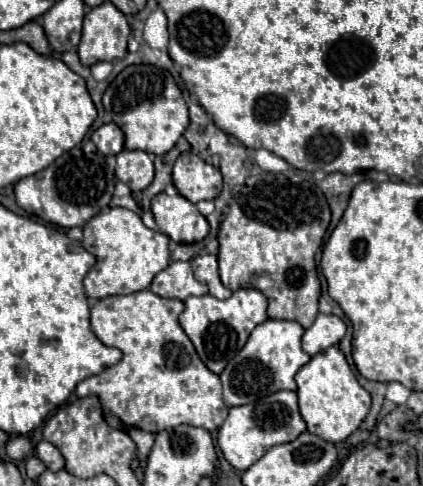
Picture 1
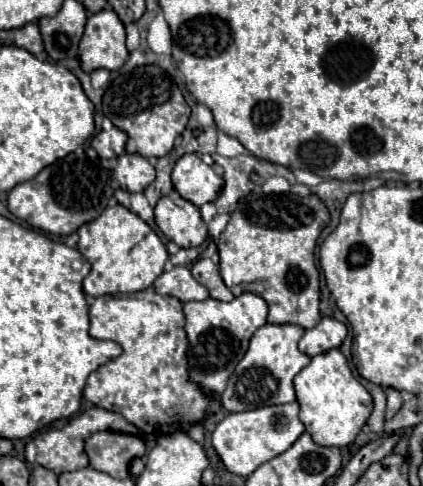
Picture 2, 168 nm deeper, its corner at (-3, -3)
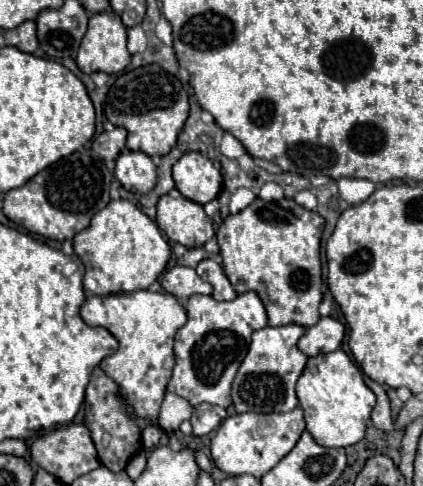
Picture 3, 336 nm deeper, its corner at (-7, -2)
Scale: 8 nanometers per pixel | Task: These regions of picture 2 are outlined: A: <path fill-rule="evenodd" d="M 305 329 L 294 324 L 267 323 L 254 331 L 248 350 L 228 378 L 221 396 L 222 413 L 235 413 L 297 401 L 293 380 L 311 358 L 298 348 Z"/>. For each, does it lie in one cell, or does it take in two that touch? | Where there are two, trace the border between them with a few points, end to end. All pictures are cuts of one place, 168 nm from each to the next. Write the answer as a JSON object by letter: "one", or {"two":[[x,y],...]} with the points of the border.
{"A":"one"}

